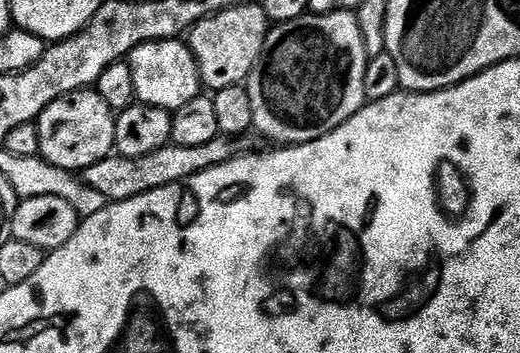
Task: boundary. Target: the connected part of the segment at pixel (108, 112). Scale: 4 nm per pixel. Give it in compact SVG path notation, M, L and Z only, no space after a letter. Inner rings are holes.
M94 89L74 91L62 95L41 112L37 120L39 128L39 155L52 163L52 168L81 173L89 165L101 161L115 151L116 112L105 105Z

